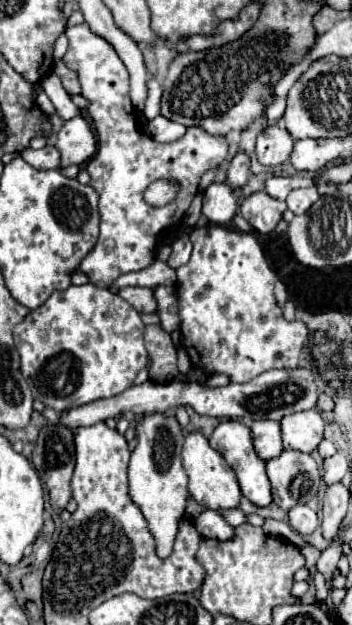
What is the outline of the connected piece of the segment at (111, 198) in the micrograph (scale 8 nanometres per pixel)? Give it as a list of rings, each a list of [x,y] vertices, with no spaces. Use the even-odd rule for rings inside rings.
[[[86,23],[66,29],[66,37],[68,37],[68,51],[62,61],[78,75],[78,81],[82,87],[82,97],[88,99],[88,103],[90,103],[88,115],[90,115],[90,121],[94,125],[96,139],[98,139],[98,151],[88,159],[86,171],[90,173],[90,179],[92,179],[90,187],[98,193],[100,237],[96,241],[96,247],[82,259],[82,263],[78,265],[76,271],[84,273],[88,277],[88,281],[98,287],[110,287],[110,283],[114,279],[118,279],[120,275],[130,273],[130,271],[140,271],[140,269],[146,269],[148,265],[152,265],[152,261],[156,259],[158,235],[182,219],[182,215],[186,213],[186,209],[190,207],[190,203],[198,191],[200,177],[208,169],[218,167],[226,159],[228,143],[224,137],[214,137],[200,127],[190,127],[186,131],[186,135],[174,143],[158,143],[152,137],[140,133],[136,127],[134,115],[132,115],[132,103],[130,103],[130,95],[128,95],[130,77],[128,77],[124,63],[116,55],[114,47],[106,39],[102,39],[100,35],[94,35],[90,31],[90,27],[86,27]],[[158,179],[168,179],[178,185],[176,199],[164,207],[152,207],[142,197],[142,191]]]

